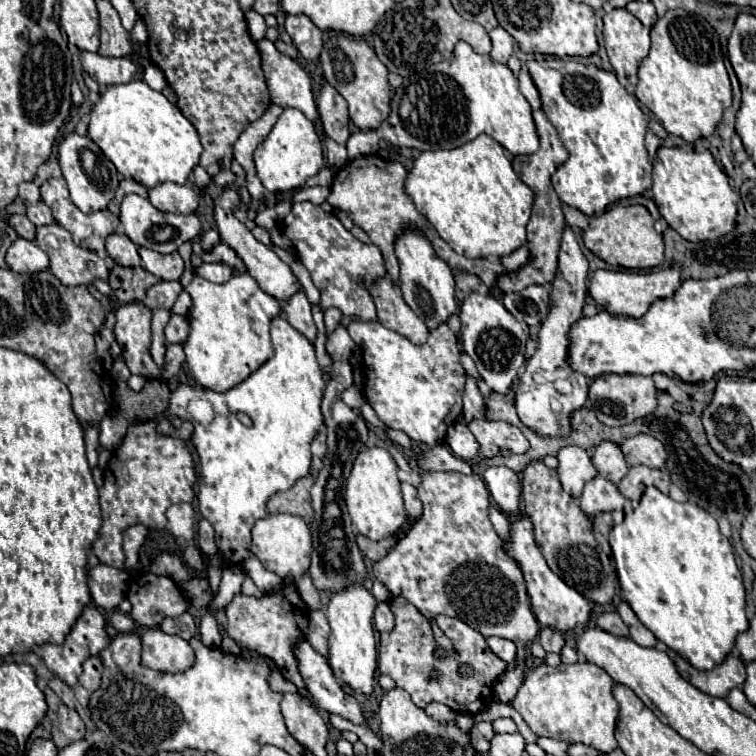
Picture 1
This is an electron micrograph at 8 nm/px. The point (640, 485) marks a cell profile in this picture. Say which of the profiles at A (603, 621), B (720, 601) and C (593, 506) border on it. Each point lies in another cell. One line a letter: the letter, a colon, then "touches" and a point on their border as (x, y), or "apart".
A: apart
B: touches (656, 488)
C: touches (621, 492)

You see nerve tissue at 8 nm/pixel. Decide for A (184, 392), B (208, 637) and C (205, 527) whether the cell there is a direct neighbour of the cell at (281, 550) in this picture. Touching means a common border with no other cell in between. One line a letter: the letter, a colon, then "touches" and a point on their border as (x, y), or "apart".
A: touches (256, 556)
B: apart
C: apart

